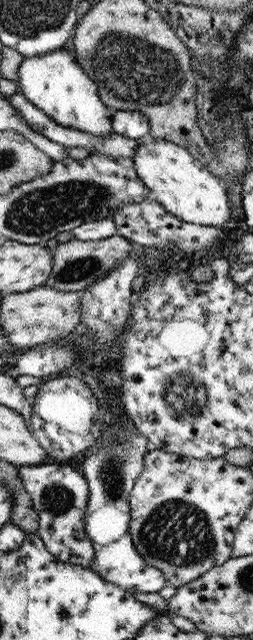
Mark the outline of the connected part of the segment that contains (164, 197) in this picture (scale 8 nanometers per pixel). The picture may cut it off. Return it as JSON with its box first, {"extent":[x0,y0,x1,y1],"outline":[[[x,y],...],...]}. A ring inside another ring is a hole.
{"extent":[132,136,231,227],"outline":[[[148,136],[138,139],[132,166],[143,186],[155,195],[155,202],[177,220],[210,227],[221,227],[231,221],[225,186],[181,146]]]}

